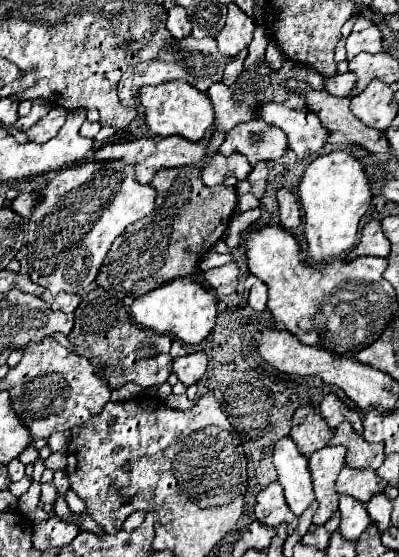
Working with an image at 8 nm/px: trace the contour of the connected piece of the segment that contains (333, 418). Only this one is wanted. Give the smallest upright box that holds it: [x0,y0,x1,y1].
[320,394,362,434]

